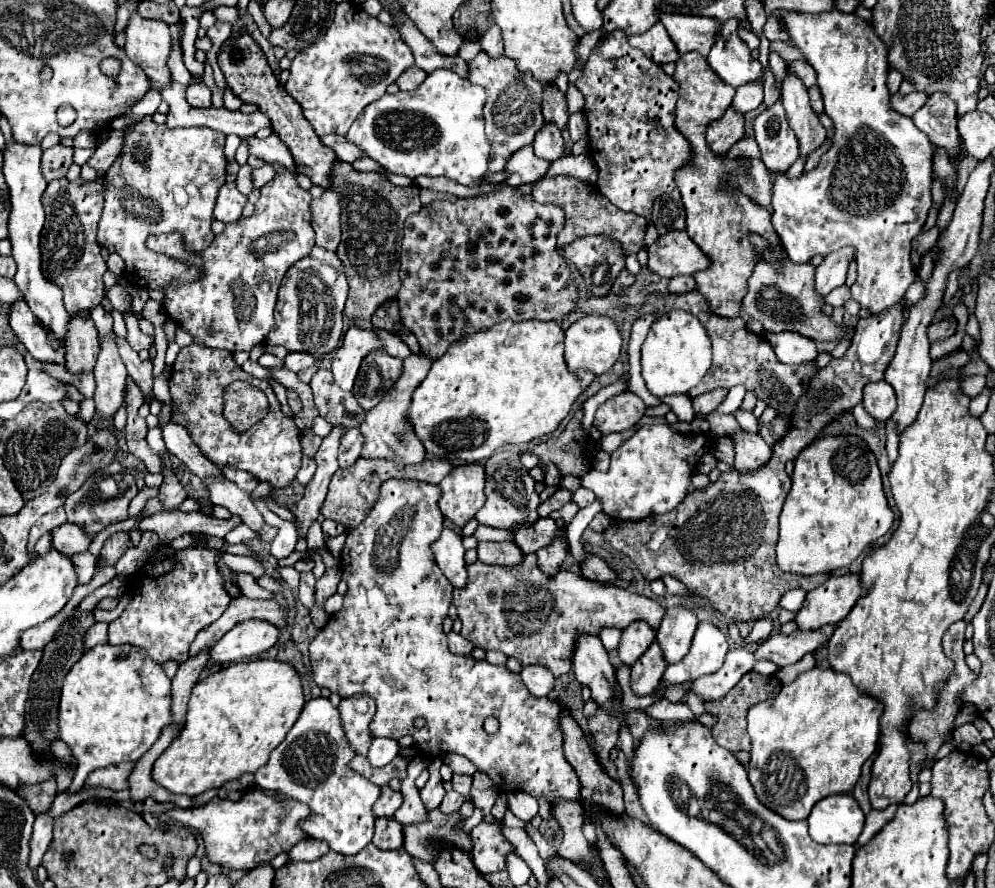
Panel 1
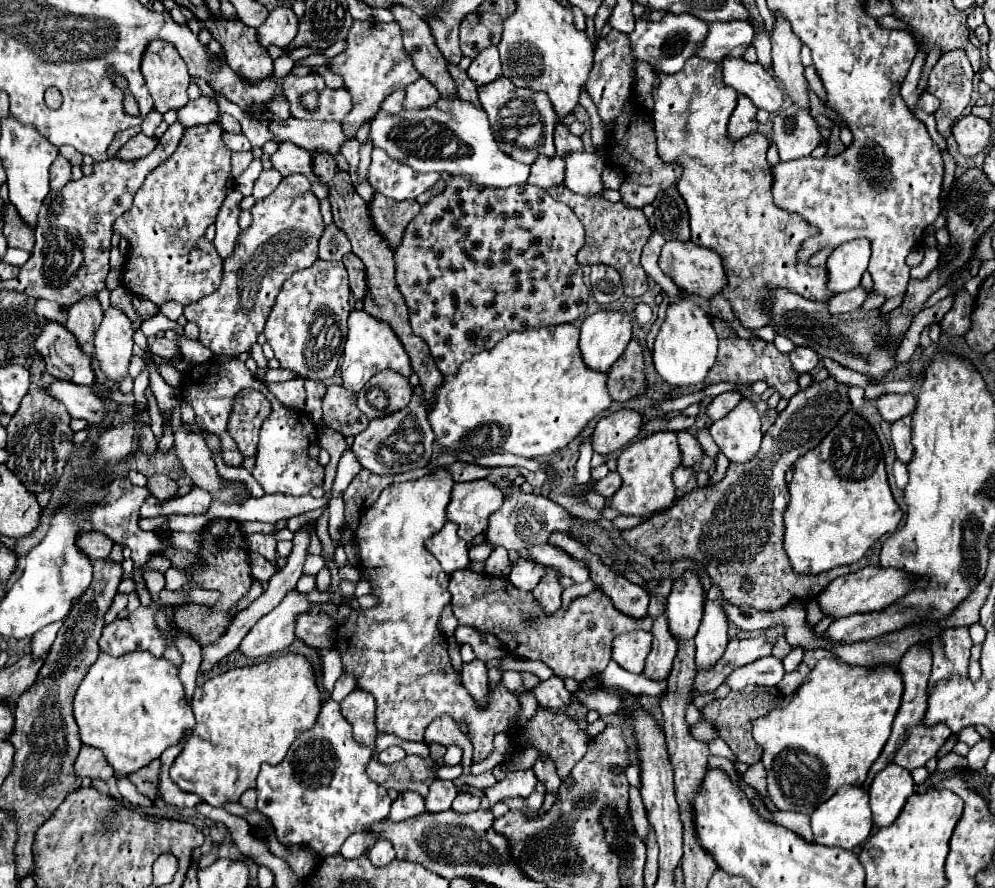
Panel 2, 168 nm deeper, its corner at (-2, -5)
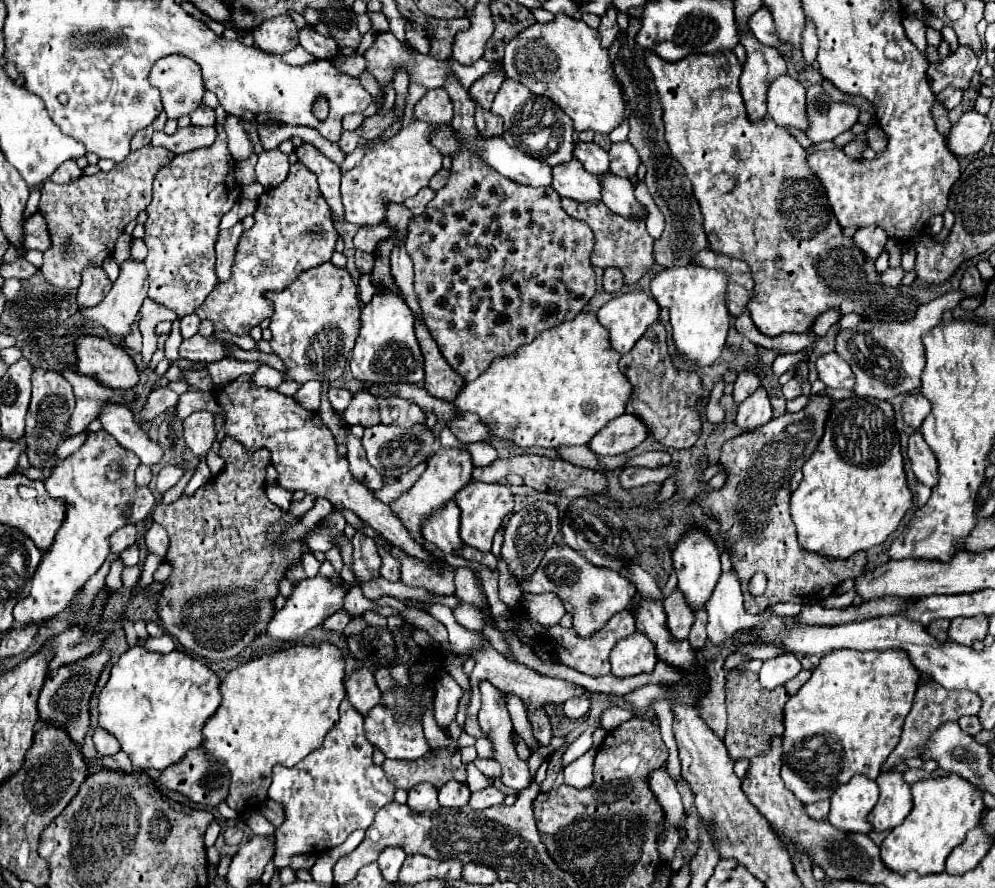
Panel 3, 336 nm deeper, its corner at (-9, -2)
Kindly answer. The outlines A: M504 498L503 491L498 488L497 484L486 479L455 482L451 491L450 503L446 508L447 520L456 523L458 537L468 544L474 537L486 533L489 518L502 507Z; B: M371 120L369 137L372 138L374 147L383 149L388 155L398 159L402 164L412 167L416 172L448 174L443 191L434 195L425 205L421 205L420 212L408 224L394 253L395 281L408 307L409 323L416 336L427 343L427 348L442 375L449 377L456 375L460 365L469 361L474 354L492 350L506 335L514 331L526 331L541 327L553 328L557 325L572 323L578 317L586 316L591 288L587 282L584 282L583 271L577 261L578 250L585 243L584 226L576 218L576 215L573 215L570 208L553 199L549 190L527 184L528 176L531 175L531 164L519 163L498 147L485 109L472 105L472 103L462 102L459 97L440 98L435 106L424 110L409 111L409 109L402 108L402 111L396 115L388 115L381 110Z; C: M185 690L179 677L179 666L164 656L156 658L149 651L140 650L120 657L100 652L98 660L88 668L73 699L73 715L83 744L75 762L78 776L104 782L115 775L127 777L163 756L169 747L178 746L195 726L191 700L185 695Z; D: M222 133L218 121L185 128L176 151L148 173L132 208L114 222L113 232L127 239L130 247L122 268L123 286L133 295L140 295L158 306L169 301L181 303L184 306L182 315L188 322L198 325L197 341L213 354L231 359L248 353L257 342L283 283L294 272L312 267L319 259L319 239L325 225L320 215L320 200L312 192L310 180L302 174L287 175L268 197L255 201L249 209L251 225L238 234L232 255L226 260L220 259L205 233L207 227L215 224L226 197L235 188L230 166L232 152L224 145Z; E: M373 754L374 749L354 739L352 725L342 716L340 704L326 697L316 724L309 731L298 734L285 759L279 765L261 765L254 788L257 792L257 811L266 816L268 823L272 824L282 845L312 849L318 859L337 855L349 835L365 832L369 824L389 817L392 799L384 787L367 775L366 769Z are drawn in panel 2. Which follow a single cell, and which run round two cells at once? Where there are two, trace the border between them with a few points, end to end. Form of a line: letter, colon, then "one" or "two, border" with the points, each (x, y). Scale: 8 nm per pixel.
A: one
B: two, border (448, 176), (450, 174), (457, 174), (472, 182), (489, 187), (526, 184)
C: two, border (83, 745), (90, 744), (97, 747), (116, 774)
D: two, border (223, 260), (222, 277), (217, 287), (212, 292), (184, 306)
E: one

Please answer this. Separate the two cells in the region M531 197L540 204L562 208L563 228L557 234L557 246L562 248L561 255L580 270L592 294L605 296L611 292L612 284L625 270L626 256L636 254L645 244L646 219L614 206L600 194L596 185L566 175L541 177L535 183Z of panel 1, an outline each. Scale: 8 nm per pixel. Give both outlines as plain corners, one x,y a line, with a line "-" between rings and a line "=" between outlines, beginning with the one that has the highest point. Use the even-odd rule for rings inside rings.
561,175
541,177
532,190
532,199
540,204
558,205
563,210
563,228
557,234
557,246
565,246
575,238
591,235
605,235
620,242
626,255
636,254
645,244
646,219
634,213
623,212
610,200
600,194
596,185
582,179
=
591,235
575,238
561,246
561,255
582,274
585,285
595,296
611,292
612,284
625,270
626,254
614,238

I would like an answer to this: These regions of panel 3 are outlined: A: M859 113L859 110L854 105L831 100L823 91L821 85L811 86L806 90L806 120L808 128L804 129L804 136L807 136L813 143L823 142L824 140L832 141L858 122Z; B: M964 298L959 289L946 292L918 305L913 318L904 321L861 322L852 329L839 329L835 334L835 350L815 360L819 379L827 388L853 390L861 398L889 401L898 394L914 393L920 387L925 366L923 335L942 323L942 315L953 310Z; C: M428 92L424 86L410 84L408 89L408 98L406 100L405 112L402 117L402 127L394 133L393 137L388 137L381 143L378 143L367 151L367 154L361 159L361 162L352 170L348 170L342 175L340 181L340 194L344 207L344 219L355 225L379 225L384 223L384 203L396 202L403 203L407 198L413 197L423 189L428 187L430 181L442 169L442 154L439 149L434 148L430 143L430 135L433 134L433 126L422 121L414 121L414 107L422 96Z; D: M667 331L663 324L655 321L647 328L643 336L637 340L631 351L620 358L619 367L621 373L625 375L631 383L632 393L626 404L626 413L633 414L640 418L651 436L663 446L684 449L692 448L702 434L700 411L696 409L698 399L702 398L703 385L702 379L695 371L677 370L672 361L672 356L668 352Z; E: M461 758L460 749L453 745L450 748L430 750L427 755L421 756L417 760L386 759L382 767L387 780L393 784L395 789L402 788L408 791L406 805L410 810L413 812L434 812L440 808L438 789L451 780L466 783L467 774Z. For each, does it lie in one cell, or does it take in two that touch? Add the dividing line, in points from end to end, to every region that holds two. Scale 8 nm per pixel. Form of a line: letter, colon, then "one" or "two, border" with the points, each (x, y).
A: one
B: two, border (833, 351), (846, 362), (854, 375), (854, 390)
C: one
D: one
E: two, border (437, 789), (431, 783), (422, 782), (407, 790)

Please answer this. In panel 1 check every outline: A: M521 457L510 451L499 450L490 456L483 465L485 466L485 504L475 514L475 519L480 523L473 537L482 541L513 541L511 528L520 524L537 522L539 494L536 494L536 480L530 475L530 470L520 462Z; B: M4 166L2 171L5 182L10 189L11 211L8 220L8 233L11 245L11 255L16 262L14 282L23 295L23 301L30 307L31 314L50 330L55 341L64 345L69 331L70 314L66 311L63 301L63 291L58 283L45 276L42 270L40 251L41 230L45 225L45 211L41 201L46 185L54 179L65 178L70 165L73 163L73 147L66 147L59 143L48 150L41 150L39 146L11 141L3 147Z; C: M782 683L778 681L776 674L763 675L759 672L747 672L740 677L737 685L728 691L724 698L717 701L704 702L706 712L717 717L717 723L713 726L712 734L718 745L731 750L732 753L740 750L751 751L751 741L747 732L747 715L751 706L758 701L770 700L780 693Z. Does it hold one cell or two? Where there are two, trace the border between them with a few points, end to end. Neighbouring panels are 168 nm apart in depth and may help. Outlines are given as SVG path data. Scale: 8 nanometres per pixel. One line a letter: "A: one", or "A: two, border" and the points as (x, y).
A: two, border (480, 524), (503, 528), (508, 531)
B: two, border (43, 152), (40, 156), (40, 170), (48, 183)
C: one

